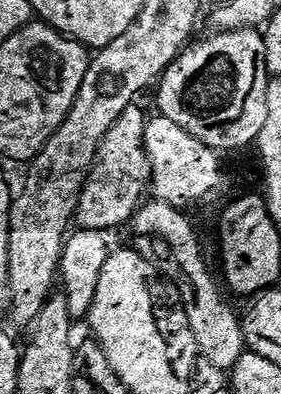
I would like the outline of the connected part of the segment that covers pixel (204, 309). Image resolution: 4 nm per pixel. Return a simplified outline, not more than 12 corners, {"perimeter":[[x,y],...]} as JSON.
{"perimeter":[[139,205],[136,249],[182,285],[201,361],[229,372],[242,318],[177,205]]}

